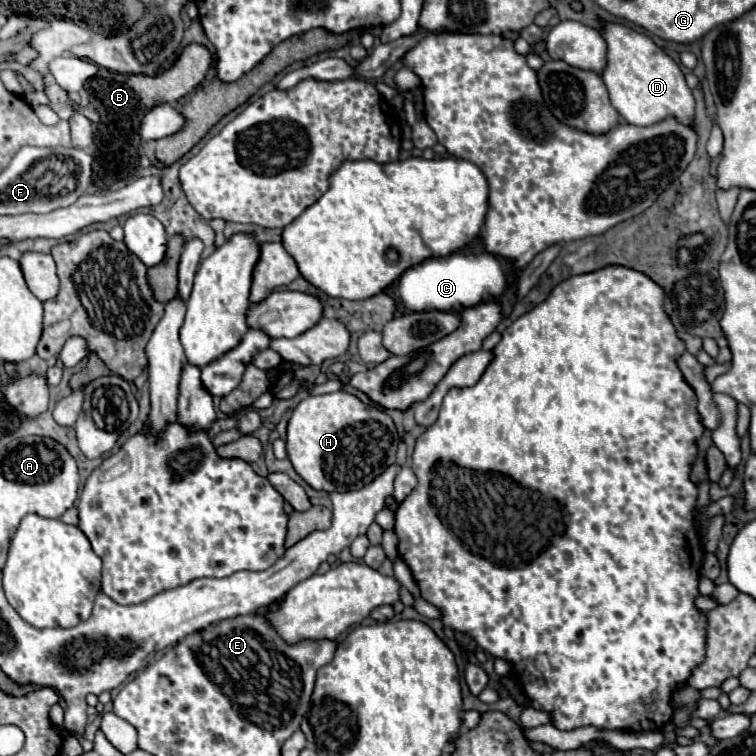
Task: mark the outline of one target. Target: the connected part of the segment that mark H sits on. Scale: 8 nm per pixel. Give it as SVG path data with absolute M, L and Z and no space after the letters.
M347 391L305 397L291 413L287 427L287 455L295 471L321 491L353 491L369 485L395 463L399 435L385 409L365 405Z

